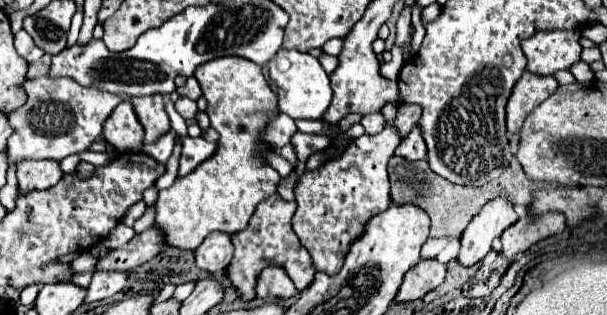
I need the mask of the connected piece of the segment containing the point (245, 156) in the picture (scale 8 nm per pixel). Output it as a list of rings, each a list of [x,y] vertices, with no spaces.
[[[223,56],[223,58],[209,60],[201,64],[199,68],[195,68],[193,76],[197,78],[203,90],[203,96],[209,104],[207,116],[211,120],[211,128],[219,132],[217,152],[209,160],[199,164],[191,174],[177,178],[171,188],[161,190],[159,204],[155,204],[155,228],[159,228],[159,232],[163,234],[165,246],[179,248],[179,250],[191,250],[191,252],[195,252],[201,246],[201,242],[215,230],[227,232],[227,234],[235,234],[243,230],[249,224],[249,218],[253,216],[257,204],[269,198],[275,192],[275,186],[279,182],[279,174],[271,166],[267,166],[263,158],[259,156],[261,152],[269,152],[269,148],[261,146],[257,138],[263,132],[265,124],[273,120],[279,112],[277,94],[265,82],[261,66],[251,60],[239,58],[239,56]]]

